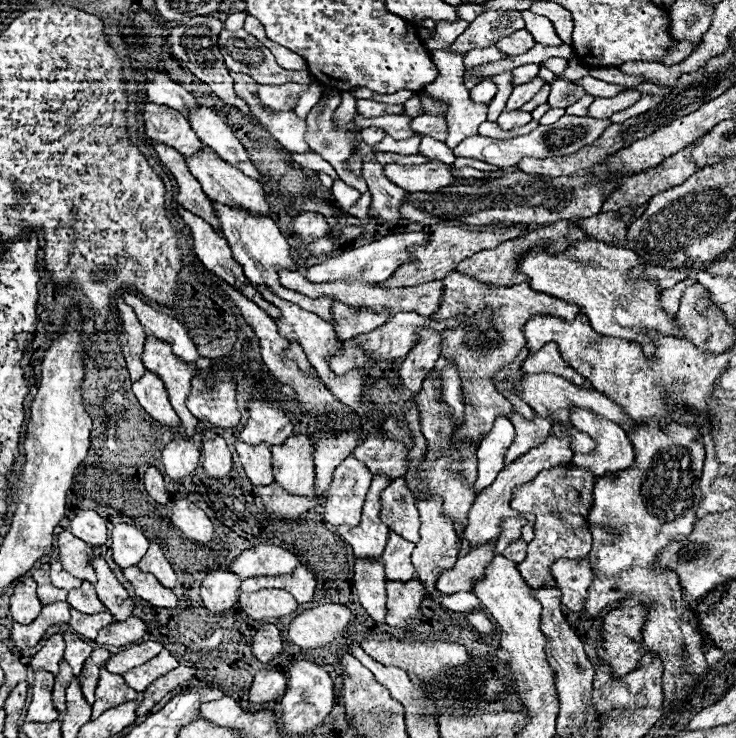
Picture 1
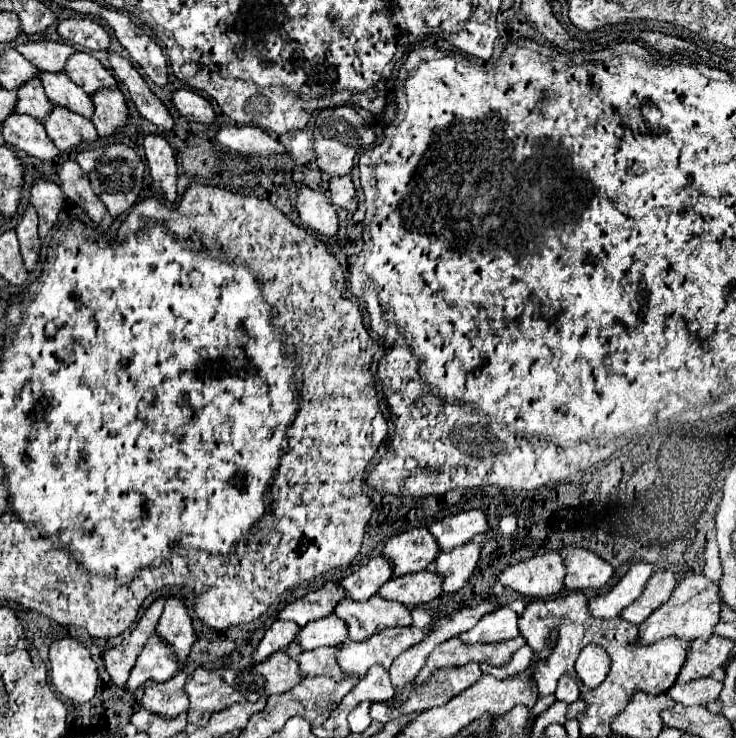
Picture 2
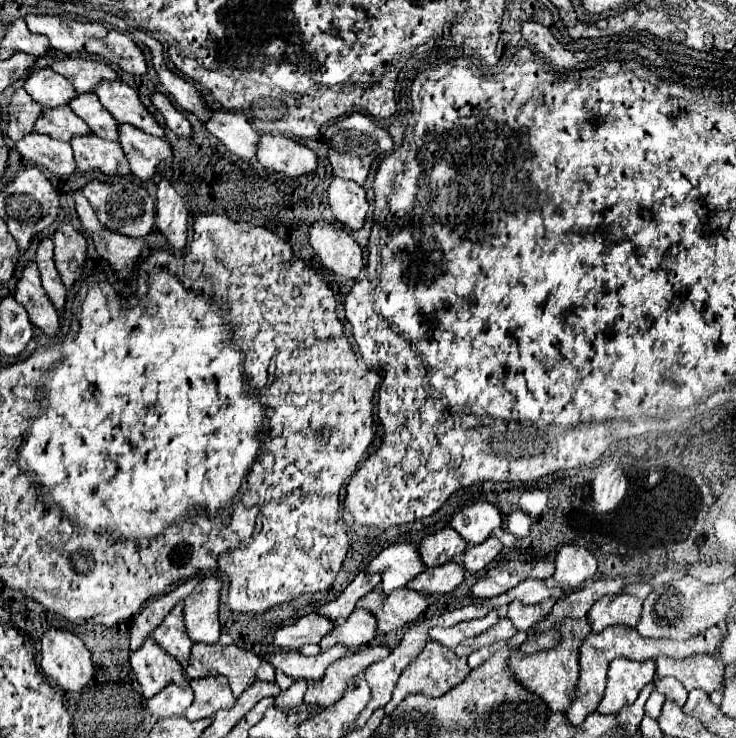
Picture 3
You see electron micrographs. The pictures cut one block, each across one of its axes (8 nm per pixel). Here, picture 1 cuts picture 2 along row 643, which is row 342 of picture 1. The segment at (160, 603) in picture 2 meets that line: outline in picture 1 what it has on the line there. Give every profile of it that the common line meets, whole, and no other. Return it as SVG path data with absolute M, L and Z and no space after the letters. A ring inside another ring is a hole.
M122 298L116 300L116 308L122 316L122 332L120 332L118 340L122 342L122 352L126 356L130 378L136 382L146 372L146 368L142 364L142 352L144 352L144 344L146 344L146 330L138 322L134 310Z

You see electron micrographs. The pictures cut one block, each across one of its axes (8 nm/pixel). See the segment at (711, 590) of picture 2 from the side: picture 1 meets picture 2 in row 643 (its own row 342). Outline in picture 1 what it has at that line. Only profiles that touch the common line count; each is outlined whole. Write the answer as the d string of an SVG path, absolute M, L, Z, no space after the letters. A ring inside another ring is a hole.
M586 240L576 242L566 252L560 254L548 254L542 248L530 250L520 260L520 272L524 272L530 278L530 286L538 292L556 296L560 300L566 300L568 304L580 306L580 310L590 318L592 328L596 328L602 336L622 336L628 340L636 340L642 344L644 354L652 358L656 344L654 338L648 334L650 330L662 334L662 336L674 336L674 338L686 338L684 332L680 332L674 322L676 318L668 318L668 314L660 306L660 288L656 280L638 278L632 280L628 274L632 268L636 268L638 256L626 248L608 246L604 242Z

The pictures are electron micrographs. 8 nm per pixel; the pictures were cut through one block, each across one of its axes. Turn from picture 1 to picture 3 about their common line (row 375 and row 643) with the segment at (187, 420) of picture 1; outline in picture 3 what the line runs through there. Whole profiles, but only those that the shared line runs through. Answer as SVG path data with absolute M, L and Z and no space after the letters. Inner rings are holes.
M182 602L176 604L176 608L164 618L164 622L152 632L152 640L164 648L166 654L176 658L180 664L188 664L192 640L186 634L184 628L184 616L182 616Z

